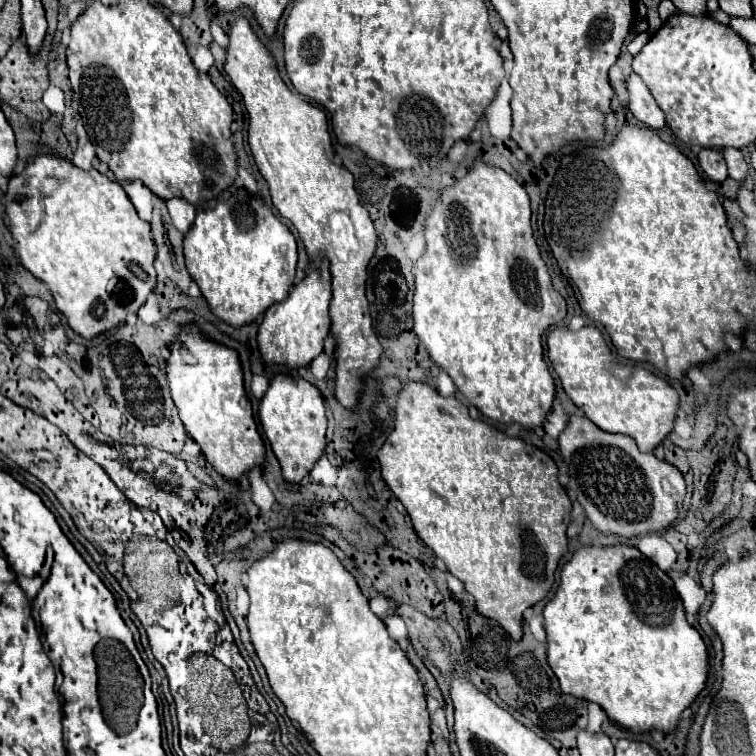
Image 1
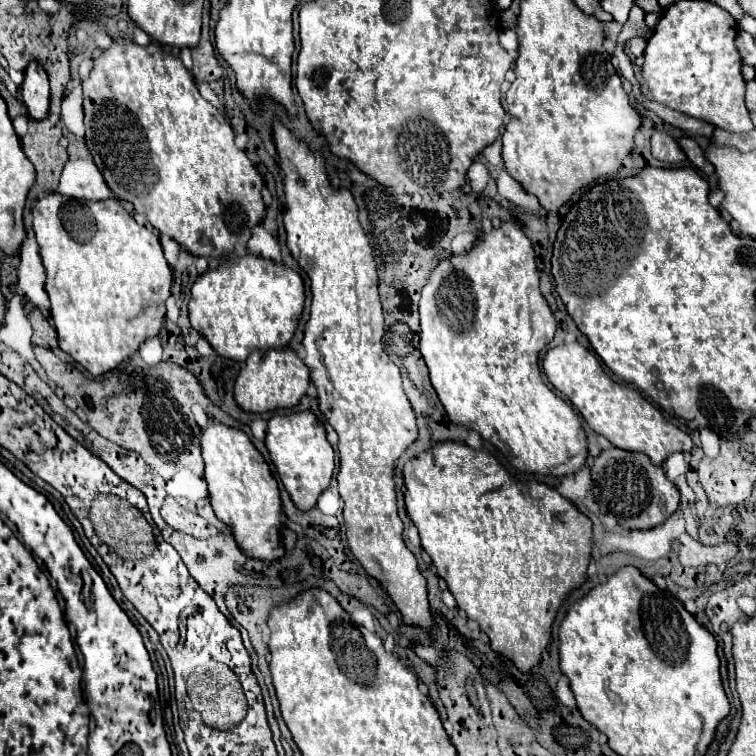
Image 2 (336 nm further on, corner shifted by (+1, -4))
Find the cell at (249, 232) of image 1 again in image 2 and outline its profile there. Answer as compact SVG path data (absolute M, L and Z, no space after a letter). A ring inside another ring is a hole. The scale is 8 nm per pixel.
M235 256L197 278L189 300L191 326L221 358L245 362L253 350L287 348L305 304L303 280L297 272L259 256Z

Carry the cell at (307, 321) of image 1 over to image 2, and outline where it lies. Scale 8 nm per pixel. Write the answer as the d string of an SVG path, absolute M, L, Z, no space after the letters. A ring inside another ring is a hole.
M291 348L269 350L269 352L255 350L241 366L241 372L235 380L233 396L241 410L263 414L279 408L297 406L301 396L307 392L307 386L309 386L309 370L305 362Z

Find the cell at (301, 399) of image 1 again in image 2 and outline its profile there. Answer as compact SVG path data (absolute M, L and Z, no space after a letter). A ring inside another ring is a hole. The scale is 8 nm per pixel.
M311 412L277 414L269 420L265 446L293 504L299 510L311 510L317 504L317 498L329 488L335 468L335 452L325 438L323 424Z

